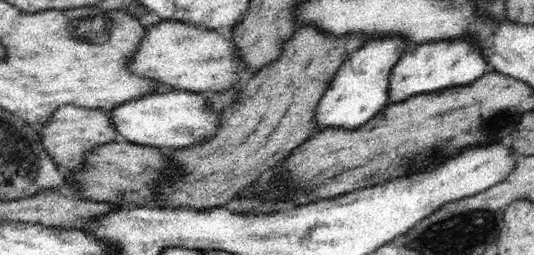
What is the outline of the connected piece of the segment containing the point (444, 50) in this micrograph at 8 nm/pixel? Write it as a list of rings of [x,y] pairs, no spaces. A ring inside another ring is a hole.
[[[454,39],[451,42],[429,42],[415,45],[396,60],[388,76],[388,97],[390,105],[407,101],[412,95],[433,93],[445,88],[466,86],[491,69],[487,58],[469,40]]]

